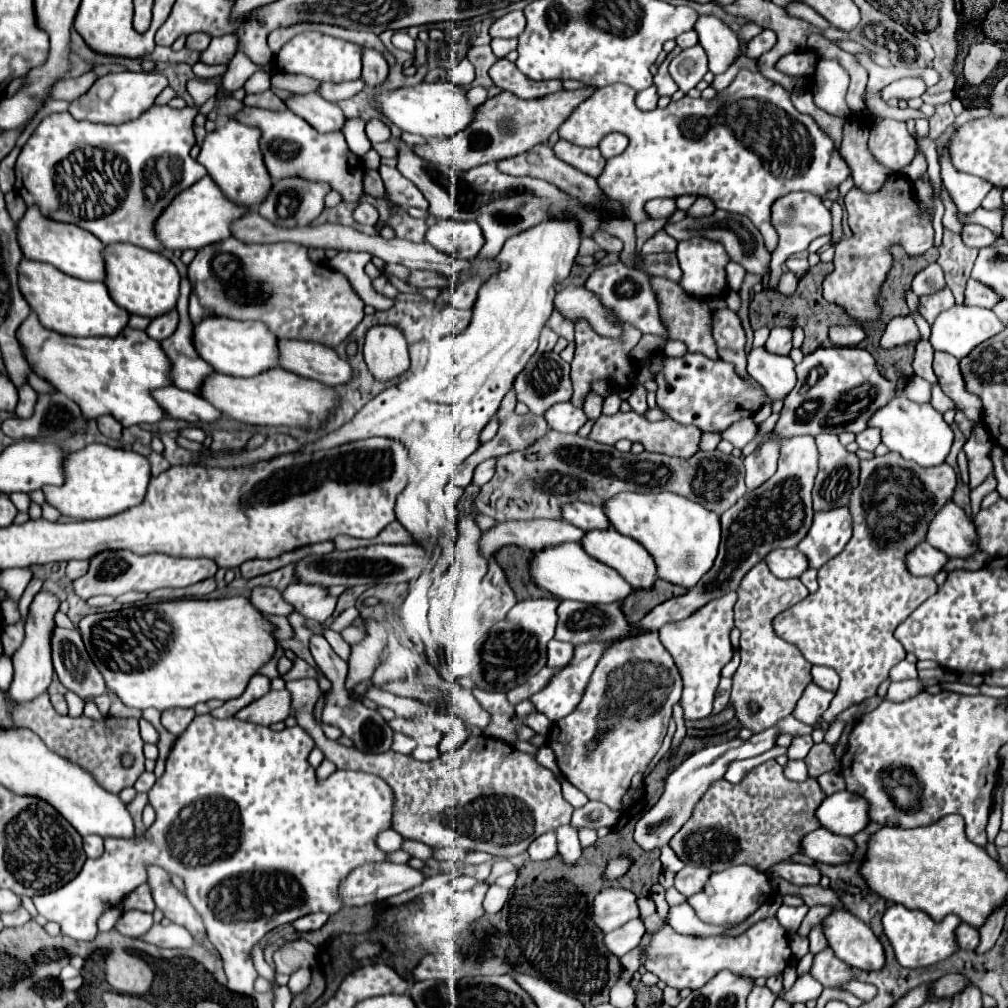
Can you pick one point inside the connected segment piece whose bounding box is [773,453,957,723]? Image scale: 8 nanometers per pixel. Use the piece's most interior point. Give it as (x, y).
(865, 592)

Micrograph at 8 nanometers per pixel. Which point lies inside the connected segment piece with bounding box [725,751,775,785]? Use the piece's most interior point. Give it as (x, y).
(737, 770)

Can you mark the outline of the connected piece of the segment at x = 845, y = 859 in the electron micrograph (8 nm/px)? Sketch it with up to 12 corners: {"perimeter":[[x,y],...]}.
{"perimeter":[[817,829],[803,839],[815,863],[845,865],[857,845],[849,837]]}

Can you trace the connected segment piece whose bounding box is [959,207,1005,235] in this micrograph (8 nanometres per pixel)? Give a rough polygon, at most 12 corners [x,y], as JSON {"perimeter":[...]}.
{"perimeter":[[979,207],[963,223],[979,223],[1001,235],[1005,209],[987,211]]}

